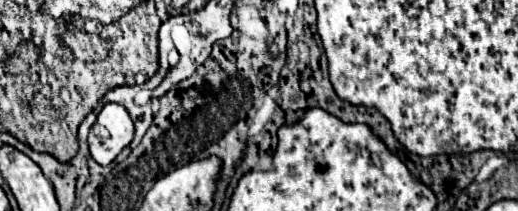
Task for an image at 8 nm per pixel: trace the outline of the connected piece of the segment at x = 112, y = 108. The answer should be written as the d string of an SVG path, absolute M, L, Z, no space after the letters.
M106 103L96 123L90 129L90 155L100 165L110 165L116 155L130 145L134 137L134 123L128 111L118 103Z

